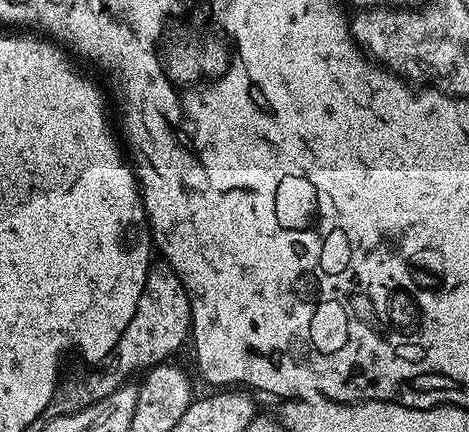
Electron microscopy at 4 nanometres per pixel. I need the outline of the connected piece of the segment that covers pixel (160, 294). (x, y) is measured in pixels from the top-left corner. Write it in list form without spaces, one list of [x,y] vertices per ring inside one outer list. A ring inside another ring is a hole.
[[[153,263],[148,270],[146,286],[142,286],[142,298],[138,298],[138,310],[134,310],[130,326],[126,326],[122,338],[118,338],[114,350],[110,350],[104,360],[102,371],[114,378],[117,386],[127,384],[135,372],[143,373],[172,358],[170,356],[183,346],[184,340],[186,344],[191,327],[192,311],[182,282],[168,264]]]

